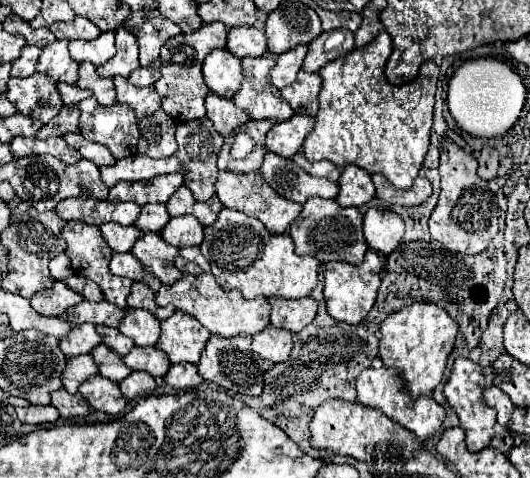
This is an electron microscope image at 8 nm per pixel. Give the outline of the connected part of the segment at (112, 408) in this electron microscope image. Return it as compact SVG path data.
M101 374L89 378L81 388L79 392L87 398L87 402L95 408L95 410L103 410L111 416L117 416L119 412L123 412L127 400L125 396L121 394L119 386L111 380L105 380Z

